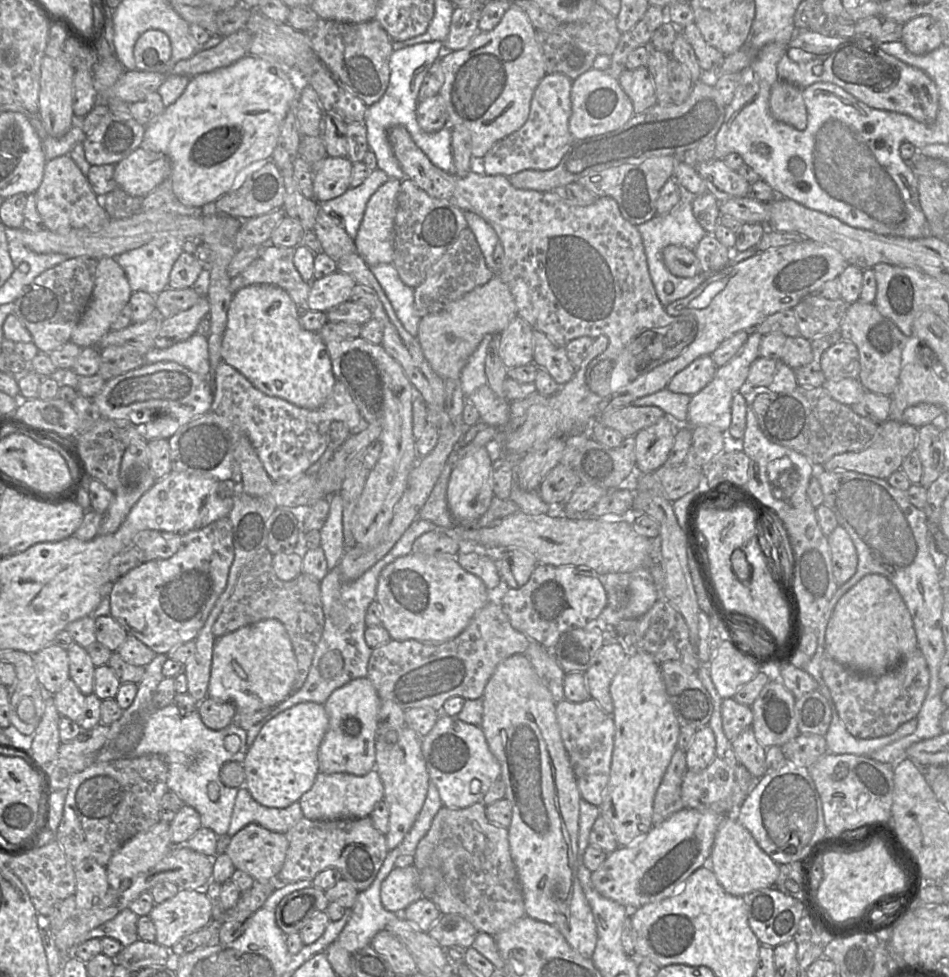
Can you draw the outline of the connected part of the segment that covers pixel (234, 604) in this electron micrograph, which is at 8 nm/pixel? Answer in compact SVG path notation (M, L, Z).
M264 549L241 569L233 592L212 627L212 633L218 639L261 620L280 621L291 640L297 662L297 674L293 684L293 691L296 691L307 679L315 649L325 626L320 585L304 573L293 580L282 581L276 576L272 561L273 554Z

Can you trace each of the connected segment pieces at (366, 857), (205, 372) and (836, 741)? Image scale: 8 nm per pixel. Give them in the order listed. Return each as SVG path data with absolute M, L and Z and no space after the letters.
M370 817L356 819L309 820L302 818L286 833L288 849L283 866L278 873L278 883L286 884L313 878L327 868L336 868L344 879L349 881L358 892L370 887L375 880L388 852L386 837L373 825Z
M196 333L189 339L166 349L154 347L143 357L144 364L153 364L160 361L176 362L209 381L209 347L207 338L201 334Z
M833 707L833 718L824 738L828 753L869 756L876 750L912 734L916 728L917 720L914 718L899 726L899 728L890 735L871 739L855 738L847 731Z

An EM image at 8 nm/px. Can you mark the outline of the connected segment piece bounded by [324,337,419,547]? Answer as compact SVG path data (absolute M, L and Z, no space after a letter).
M362 337L324 342L329 352L332 371L336 380L344 384L363 418L364 424L378 424L382 428L378 439L381 453L375 466L368 472L362 494L356 504L352 519L352 534L357 544L364 547L374 546L380 540L390 523L396 504L401 499L410 471L417 464L419 455L416 438L413 435L413 401L416 390L406 376L401 365L393 359L381 344L372 344Z

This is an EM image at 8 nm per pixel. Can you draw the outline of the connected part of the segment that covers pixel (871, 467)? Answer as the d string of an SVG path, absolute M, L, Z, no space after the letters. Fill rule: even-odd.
M891 419L879 424L873 441L861 451L846 452L833 456L822 466L827 471L847 470L866 474L880 479L887 479L900 470L904 458L915 450L918 428Z

